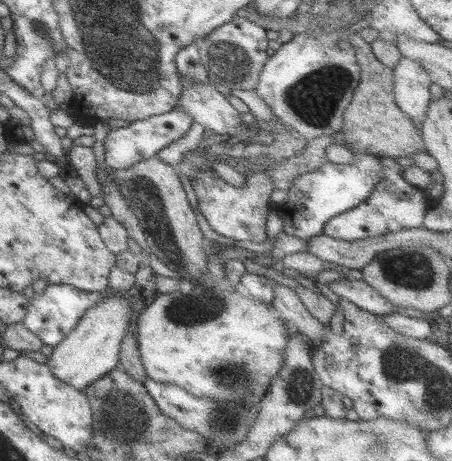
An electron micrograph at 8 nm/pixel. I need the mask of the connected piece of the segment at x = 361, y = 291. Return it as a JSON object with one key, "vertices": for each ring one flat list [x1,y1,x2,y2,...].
{"vertices":[[341,280,329,282,326,285,338,298,342,298,353,304,353,306,373,315,381,316,395,312,394,306,381,295,377,294,365,282,359,280]]}

